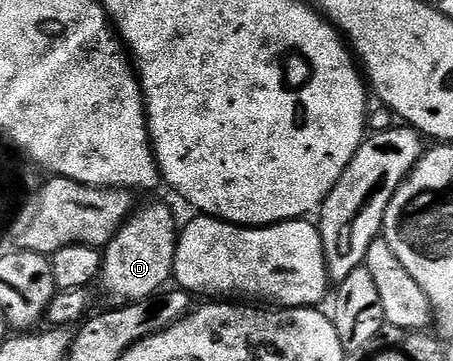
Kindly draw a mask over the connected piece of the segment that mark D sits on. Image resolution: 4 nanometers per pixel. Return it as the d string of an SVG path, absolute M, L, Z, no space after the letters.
M146 205L135 208L126 221L106 246L102 255L100 286L114 303L143 301L145 297L155 296L171 280L174 272L174 255L178 246L179 230L174 229L174 213L166 205Z

